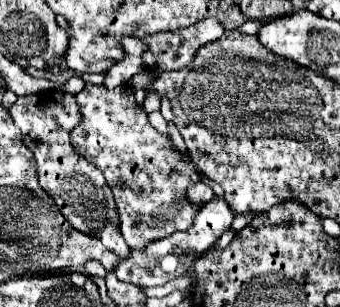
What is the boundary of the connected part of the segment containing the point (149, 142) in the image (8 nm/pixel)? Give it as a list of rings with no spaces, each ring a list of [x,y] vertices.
[[[87,84],[75,98],[83,120],[71,132],[71,144],[103,174],[119,174],[119,182],[111,190],[125,242],[133,250],[143,250],[157,238],[189,230],[199,206],[187,202],[183,194],[191,184],[199,182],[199,174],[181,156],[171,154],[171,140],[149,124],[147,112],[135,102],[133,90],[105,90],[103,86]]]

